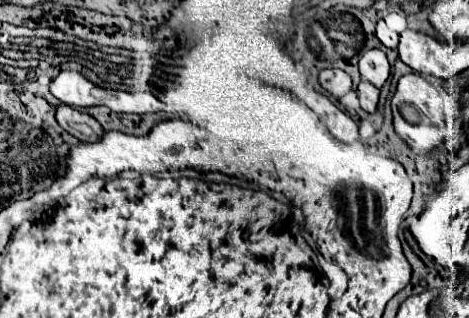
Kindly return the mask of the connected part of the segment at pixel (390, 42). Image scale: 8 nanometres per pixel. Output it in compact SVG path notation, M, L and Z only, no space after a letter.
M380 20L378 26L376 26L376 36L378 36L378 40L380 40L386 48L396 48L396 46L398 46L398 34L392 32L392 30L388 30L388 26L386 26L382 20Z

